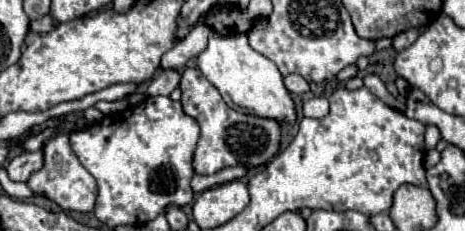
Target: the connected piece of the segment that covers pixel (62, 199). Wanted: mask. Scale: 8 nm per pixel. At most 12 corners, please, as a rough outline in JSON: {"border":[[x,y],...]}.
{"border":[[59,132],[27,186],[63,210],[91,212],[95,178]]}

